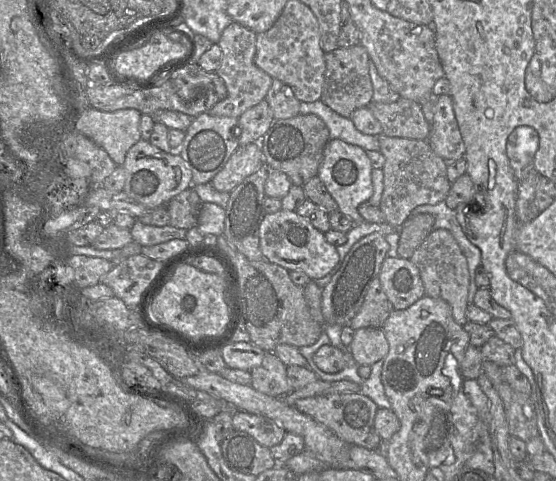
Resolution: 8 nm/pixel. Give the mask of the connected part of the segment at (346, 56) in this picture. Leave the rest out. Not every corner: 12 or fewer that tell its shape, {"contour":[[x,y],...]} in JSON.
{"contour":[[361,45],[325,53],[320,100],[339,115],[373,101]]}

